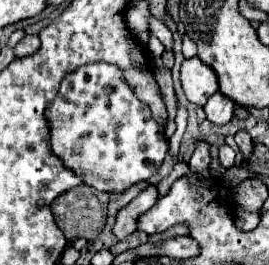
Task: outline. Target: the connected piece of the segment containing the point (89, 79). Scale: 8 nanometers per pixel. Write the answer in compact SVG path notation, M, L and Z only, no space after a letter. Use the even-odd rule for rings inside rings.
M94 63L78 67L78 71L66 75L56 99L48 107L48 119L52 129L50 147L54 155L62 157L78 175L86 177L86 185L98 191L124 191L126 187L152 177L168 151L168 139L162 137L162 129L154 123L150 109L138 101L138 97L126 87L118 67L108 63Z

